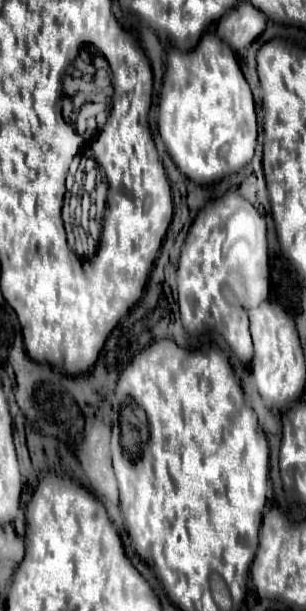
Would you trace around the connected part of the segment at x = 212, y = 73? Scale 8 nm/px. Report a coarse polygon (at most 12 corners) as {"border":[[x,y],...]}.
{"border":[[206,33],[170,47],[158,129],[200,185],[252,159],[252,91]]}

